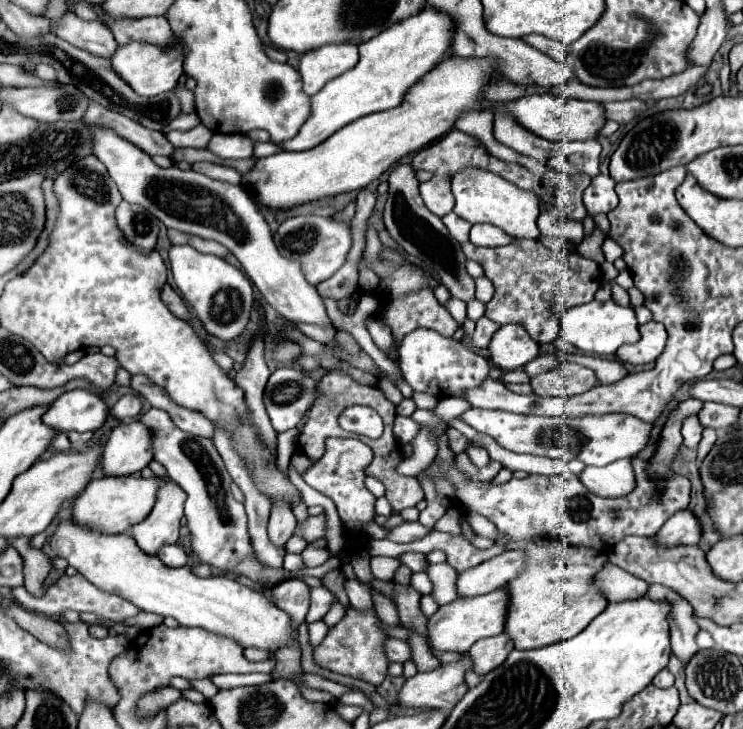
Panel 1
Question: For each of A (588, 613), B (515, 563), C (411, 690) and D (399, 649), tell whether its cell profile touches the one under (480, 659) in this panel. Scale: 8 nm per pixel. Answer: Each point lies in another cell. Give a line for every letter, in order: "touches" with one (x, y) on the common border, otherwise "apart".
A: touches (510, 639)
B: apart
C: touches (470, 660)
D: apart

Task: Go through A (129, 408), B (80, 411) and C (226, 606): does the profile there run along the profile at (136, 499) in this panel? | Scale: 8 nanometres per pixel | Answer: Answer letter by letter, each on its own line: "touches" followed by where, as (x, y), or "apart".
A: apart
B: apart
C: touches (96, 528)

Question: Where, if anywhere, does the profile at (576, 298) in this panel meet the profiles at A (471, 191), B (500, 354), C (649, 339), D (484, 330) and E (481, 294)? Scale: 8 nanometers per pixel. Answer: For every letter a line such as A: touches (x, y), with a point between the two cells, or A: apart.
A: touches (519, 237)
B: touches (524, 329)
C: apart
D: touches (491, 319)
E: touches (493, 288)

